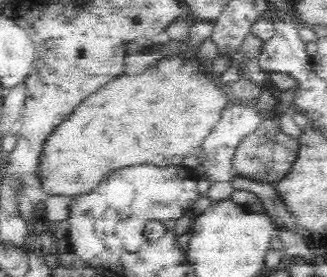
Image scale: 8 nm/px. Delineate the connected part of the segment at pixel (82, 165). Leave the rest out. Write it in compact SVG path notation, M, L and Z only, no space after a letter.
M167 57L160 59L135 77L117 77L93 95L81 101L49 135L36 171L41 192L48 197L71 198L87 196L97 185L109 177L113 169L151 165L154 167L182 166L185 157L201 147L219 121L221 110L229 106L227 88L217 86L215 80L199 69L190 59Z

